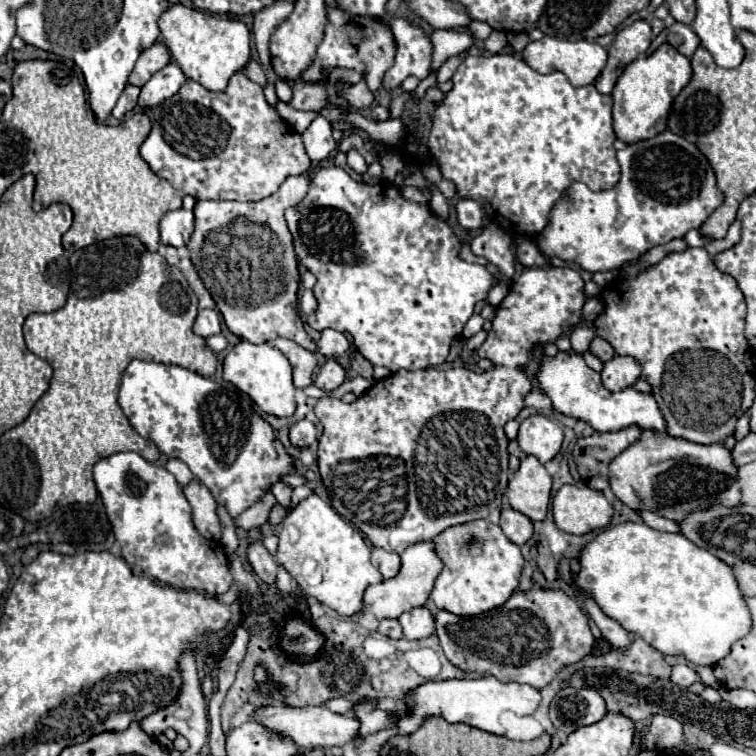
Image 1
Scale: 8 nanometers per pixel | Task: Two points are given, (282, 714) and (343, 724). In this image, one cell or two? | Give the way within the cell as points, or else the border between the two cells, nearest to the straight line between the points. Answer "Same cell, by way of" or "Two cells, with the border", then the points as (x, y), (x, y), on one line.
Same cell, by way of (312, 724)

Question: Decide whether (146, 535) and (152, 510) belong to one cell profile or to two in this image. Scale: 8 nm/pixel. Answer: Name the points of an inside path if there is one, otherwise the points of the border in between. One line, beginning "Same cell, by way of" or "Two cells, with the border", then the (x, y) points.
Same cell, by way of (148, 523)

